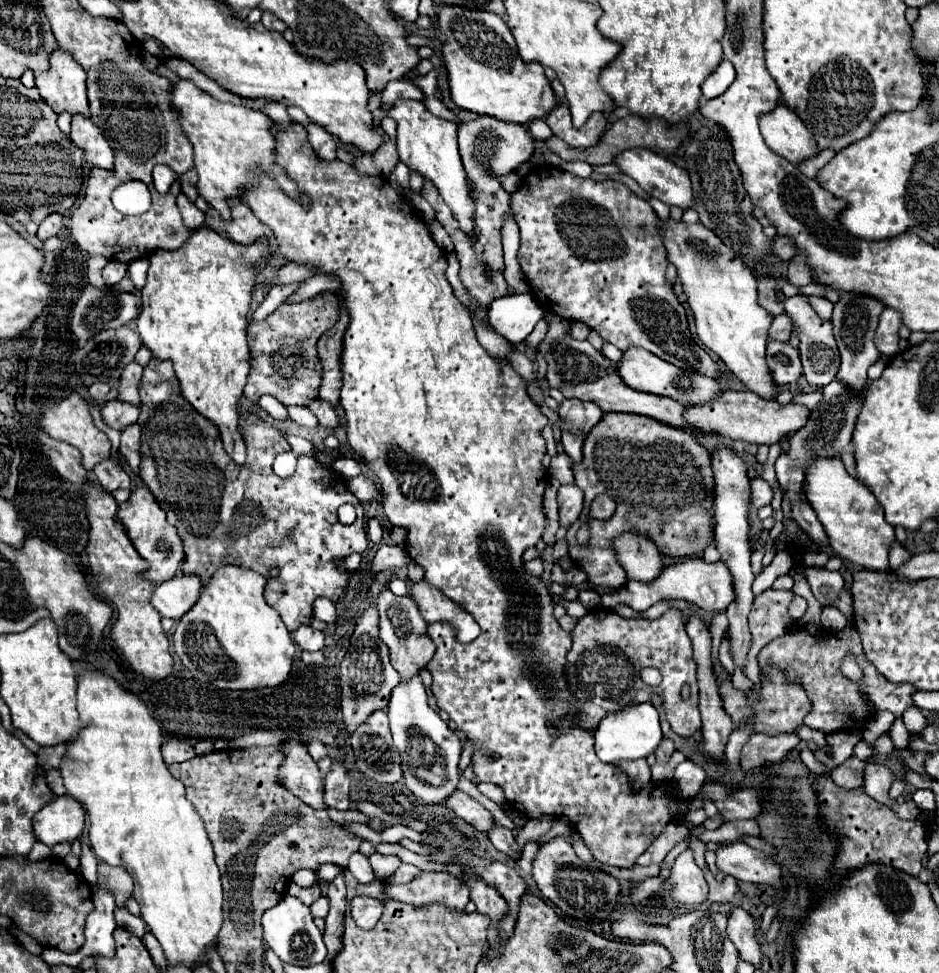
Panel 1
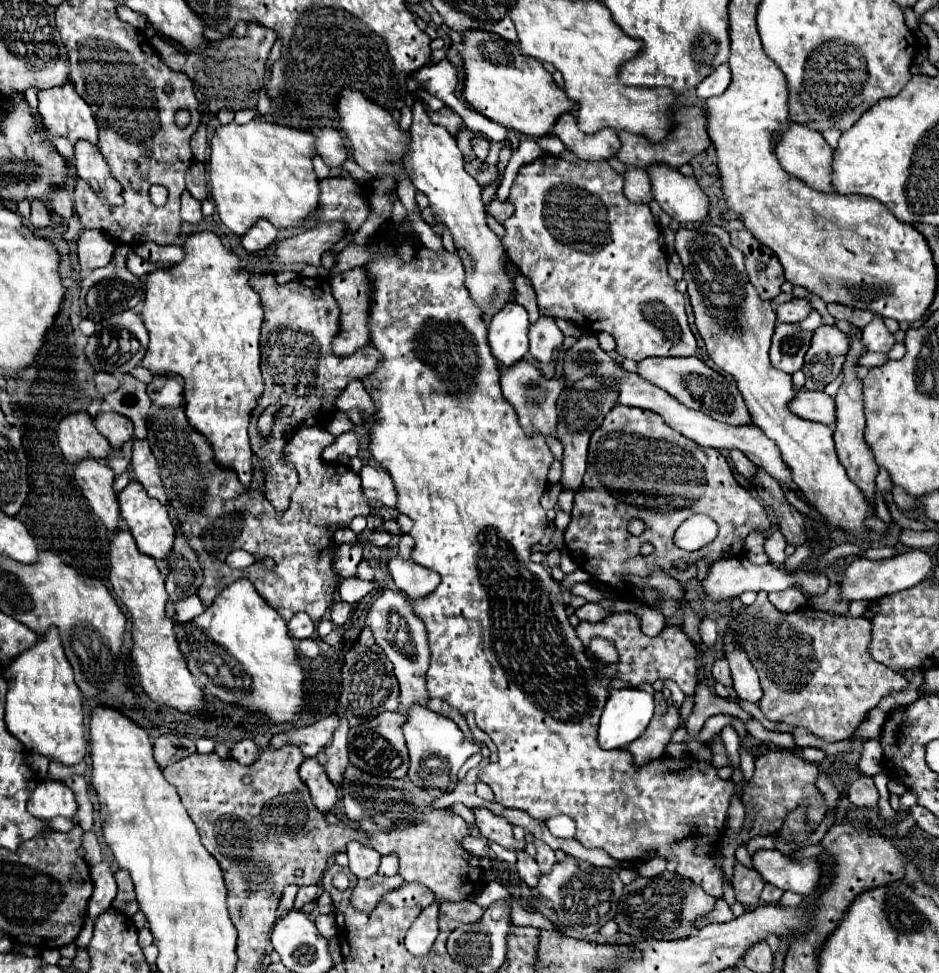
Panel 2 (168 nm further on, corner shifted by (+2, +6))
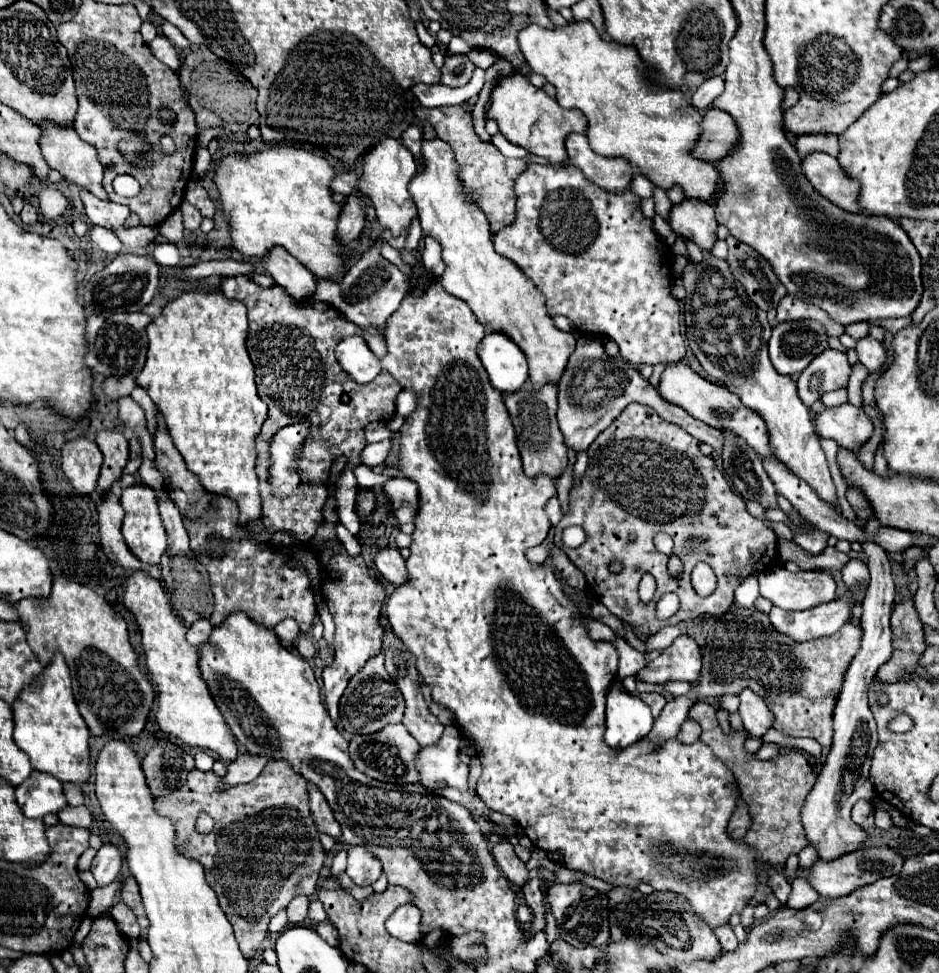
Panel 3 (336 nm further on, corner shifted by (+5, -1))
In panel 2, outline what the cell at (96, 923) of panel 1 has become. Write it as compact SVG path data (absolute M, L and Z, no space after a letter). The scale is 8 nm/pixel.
M99 862L91 866L91 880L93 880L93 896L87 904L87 914L91 920L97 920L103 912L107 912L115 900L117 884L113 878L113 868L109 862Z

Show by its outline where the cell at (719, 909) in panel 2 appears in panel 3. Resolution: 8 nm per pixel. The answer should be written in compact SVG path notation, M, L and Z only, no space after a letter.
M729 924L716 928L715 933L722 943L726 943L730 940L730 946L722 946L724 951L734 951L734 949L738 947L739 942L734 934L733 928Z

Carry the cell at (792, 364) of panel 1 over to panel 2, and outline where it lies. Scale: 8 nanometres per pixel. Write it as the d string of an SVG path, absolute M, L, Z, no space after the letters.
M777 324L771 342L771 364L787 374L793 374L803 366L809 342L811 332L801 332L797 324Z

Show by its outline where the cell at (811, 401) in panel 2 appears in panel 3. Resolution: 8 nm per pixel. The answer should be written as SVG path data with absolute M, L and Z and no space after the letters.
M844 403L840 407L824 409L816 417L816 427L822 437L834 439L840 447L858 449L874 435L874 423L862 407Z

